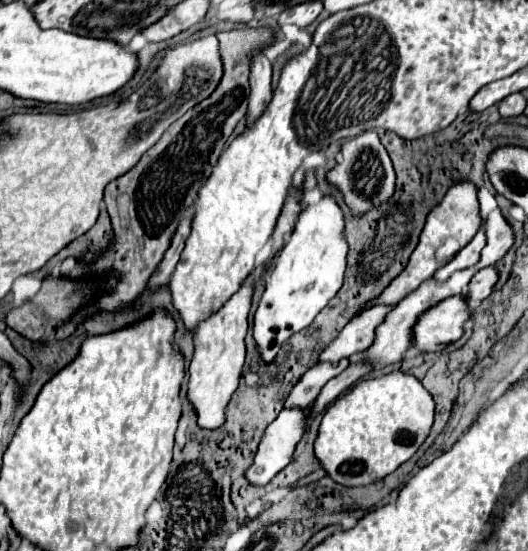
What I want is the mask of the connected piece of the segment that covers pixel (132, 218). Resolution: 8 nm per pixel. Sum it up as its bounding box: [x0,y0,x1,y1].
[55,27,273,339]

